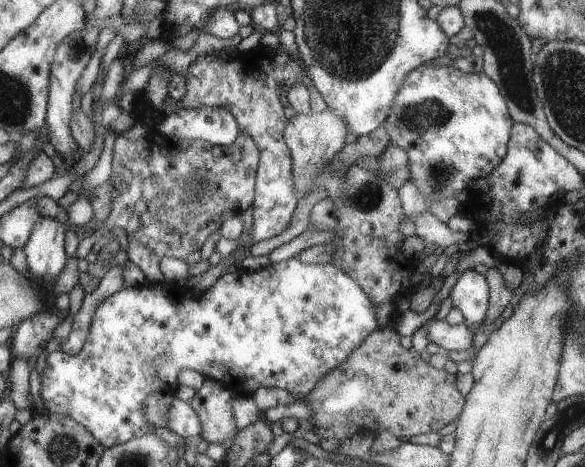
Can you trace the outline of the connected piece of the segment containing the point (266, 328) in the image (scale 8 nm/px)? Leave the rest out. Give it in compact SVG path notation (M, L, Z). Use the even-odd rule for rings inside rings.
M294 256L291 259L281 261L279 263L270 262L267 266L258 270L249 272L243 267L238 267L232 273L224 273L215 281L213 286L205 290L205 293L193 295L186 286L178 282L163 282L157 285L149 285L149 282L141 285L141 287L131 287L128 289L121 288L119 293L115 293L108 297L97 308L94 323L88 342L78 355L70 355L69 353L55 347L50 354L43 360L42 378L42 398L45 407L51 412L55 412L67 417L75 418L91 430L99 441L103 441L103 445L107 449L111 449L119 444L127 443L130 439L143 437L149 434L151 423L145 417L145 399L153 393L166 393L167 391L176 391L177 377L183 369L195 369L199 371L206 379L215 379L221 382L226 388L232 390L235 395L255 393L259 387L274 387L284 389L287 393L295 393L295 395L308 395L309 392L322 381L331 369L337 368L351 356L351 353L358 349L359 345L371 333L378 329L377 315L375 315L375 302L371 301L371 297L361 289L358 281L352 278L350 274L343 273L339 266L331 264L308 264L303 263Z

